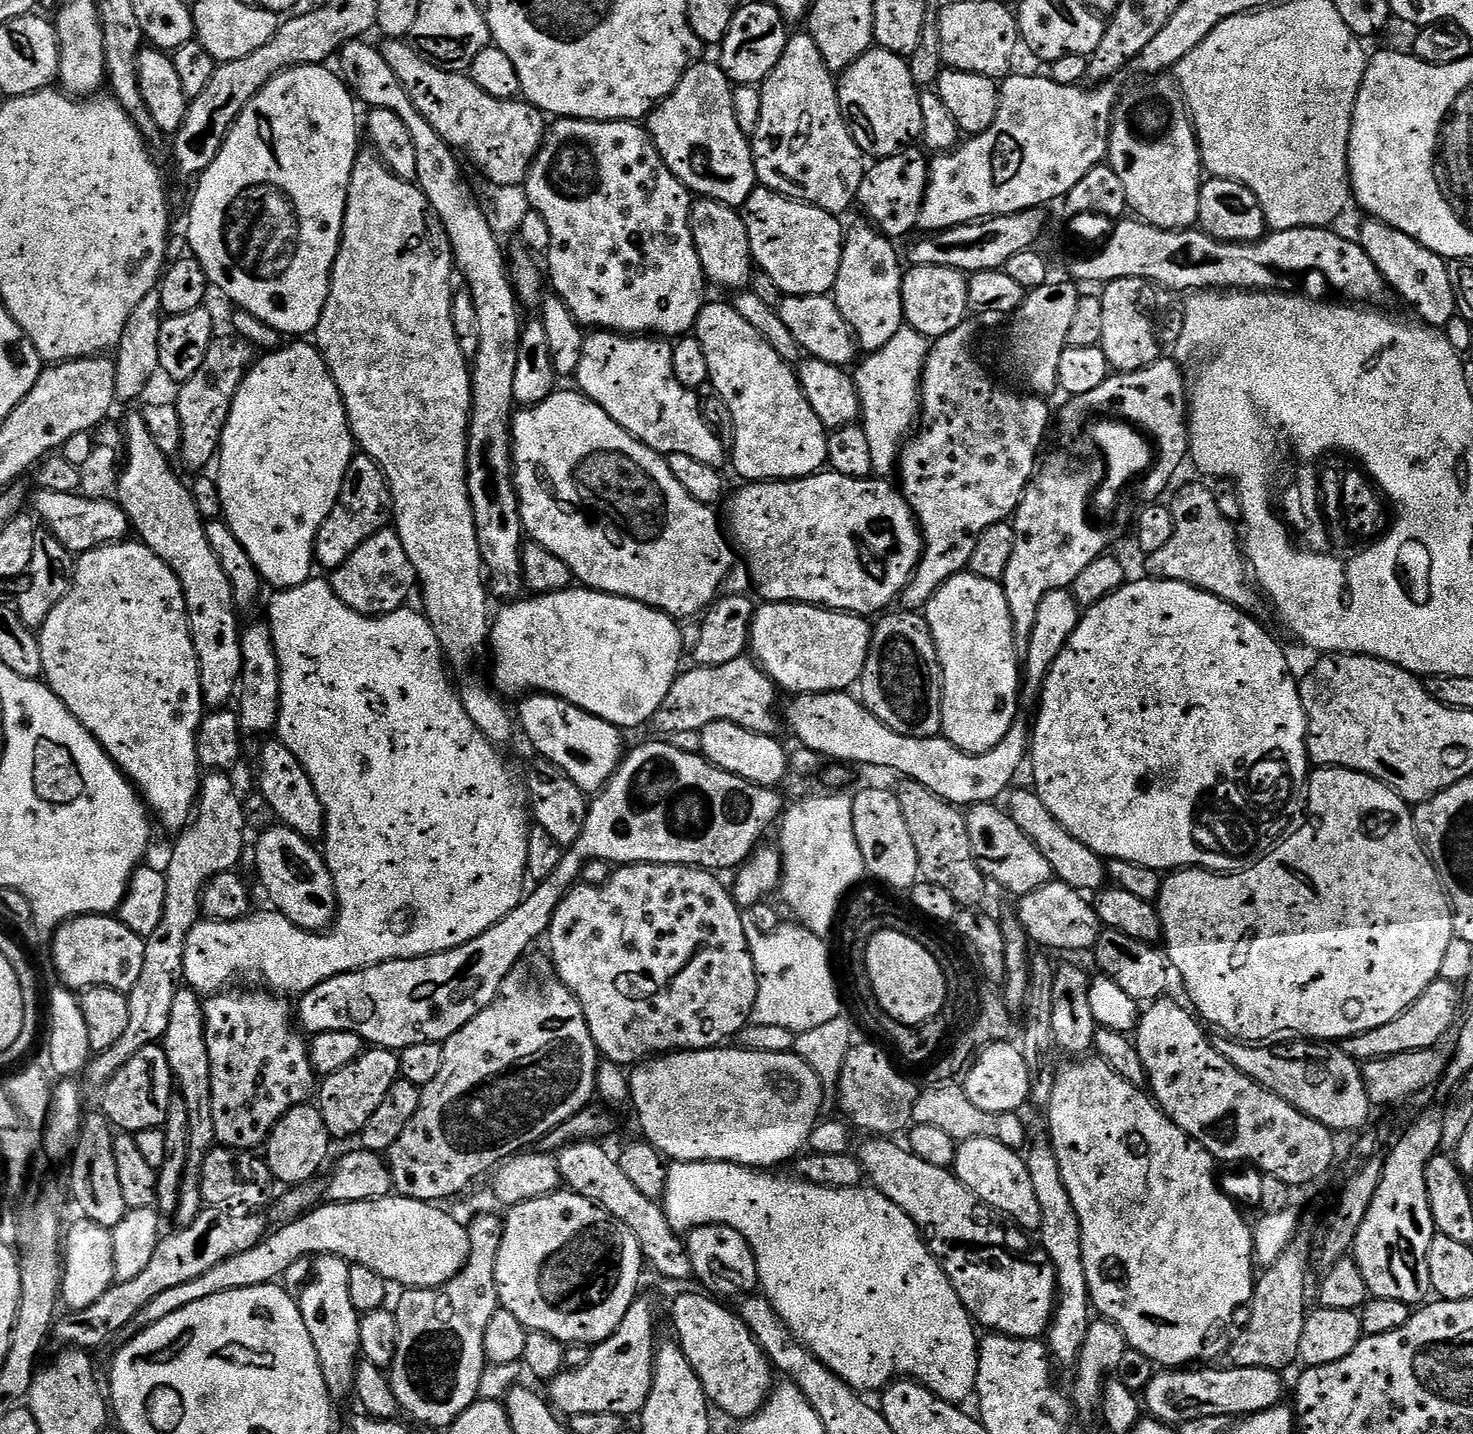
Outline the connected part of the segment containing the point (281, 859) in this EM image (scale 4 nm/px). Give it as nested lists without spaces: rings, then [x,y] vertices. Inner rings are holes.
[[[283,826],[268,828],[256,840],[256,872],[273,909],[294,926],[307,932],[323,932],[332,927],[337,914],[336,887],[323,855],[294,830]]]

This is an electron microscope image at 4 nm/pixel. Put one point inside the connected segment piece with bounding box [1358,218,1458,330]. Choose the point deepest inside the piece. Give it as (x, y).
(1422, 278)

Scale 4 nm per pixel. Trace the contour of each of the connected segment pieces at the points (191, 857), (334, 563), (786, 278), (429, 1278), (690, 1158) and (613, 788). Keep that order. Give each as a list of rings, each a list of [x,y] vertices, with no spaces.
[[[208,772],[200,781],[200,795],[194,805],[194,815],[190,823],[175,837],[176,845],[172,848],[172,857],[168,860],[168,868],[164,872],[166,878],[166,906],[162,912],[162,922],[158,922],[158,930],[150,934],[144,941],[146,958],[142,962],[142,975],[138,982],[134,982],[132,991],[127,993],[130,1006],[130,1022],[123,1032],[122,1038],[110,1046],[110,1050],[97,1052],[88,1061],[86,1076],[89,1076],[97,1086],[103,1086],[112,1079],[112,1076],[138,1054],[138,1050],[146,1050],[146,1046],[160,1044],[166,1034],[166,1026],[170,1026],[170,1010],[174,1006],[174,994],[182,986],[184,978],[184,959],[186,958],[186,938],[190,938],[190,930],[200,923],[202,909],[200,897],[208,881],[213,880],[218,874],[231,872],[237,867],[236,863],[244,856],[244,804],[236,793],[236,784],[233,777],[227,772]]]
[[[363,454],[353,455],[350,466],[346,470],[346,478],[342,482],[342,490],[338,494],[338,502],[334,502],[334,510],[322,522],[316,539],[315,563],[325,570],[342,566],[366,538],[378,534],[389,527],[393,519],[392,488],[384,477],[382,469],[370,457]]]
[[[763,186],[750,194],[742,215],[755,267],[774,278],[785,296],[826,296],[833,291],[846,233],[837,217]]]
[[[393,1194],[390,1196],[383,1196],[381,1200],[367,1200],[366,1202],[350,1202],[349,1204],[334,1204],[331,1202],[324,1202],[324,1205],[321,1206],[321,1208],[316,1208],[313,1210],[313,1212],[305,1211],[303,1214],[305,1216],[300,1216],[297,1218],[297,1220],[292,1220],[289,1222],[289,1224],[284,1224],[281,1226],[280,1229],[277,1230],[277,1232],[269,1231],[267,1235],[265,1235],[264,1239],[260,1240],[258,1242],[258,1246],[254,1246],[250,1250],[244,1250],[242,1254],[236,1254],[234,1258],[228,1258],[226,1260],[223,1260],[218,1264],[218,1266],[214,1266],[211,1270],[206,1270],[206,1274],[202,1274],[202,1278],[194,1278],[194,1282],[186,1282],[183,1286],[173,1286],[171,1290],[165,1290],[163,1294],[158,1294],[158,1298],[154,1298],[154,1302],[149,1302],[145,1308],[142,1309],[142,1311],[137,1314],[136,1319],[134,1321],[135,1327],[137,1329],[143,1330],[146,1328],[149,1328],[154,1322],[162,1322],[162,1318],[170,1318],[170,1314],[174,1314],[178,1310],[182,1310],[182,1306],[190,1306],[190,1302],[202,1302],[202,1298],[210,1298],[210,1294],[226,1294],[226,1290],[246,1290],[250,1286],[262,1286],[263,1284],[275,1284],[277,1281],[279,1281],[281,1278],[284,1277],[286,1274],[286,1270],[290,1269],[290,1266],[293,1266],[294,1262],[298,1262],[299,1259],[306,1259],[306,1258],[315,1258],[318,1256],[337,1256],[338,1258],[342,1258],[343,1260],[347,1260],[349,1265],[357,1264],[358,1266],[366,1266],[366,1270],[374,1270],[374,1274],[382,1274],[382,1278],[384,1280],[387,1280],[389,1285],[396,1286],[396,1284],[401,1284],[399,1287],[401,1289],[407,1290],[409,1288],[440,1288],[445,1284],[446,1282],[450,1282],[454,1277],[456,1277],[461,1270],[464,1268],[464,1264],[468,1261],[468,1255],[470,1254],[470,1242],[468,1241],[468,1230],[467,1227],[462,1223],[459,1224],[458,1221],[455,1220],[454,1217],[451,1216],[448,1212],[443,1212],[443,1207],[437,1206],[435,1203],[426,1201],[426,1200],[415,1200],[414,1198],[406,1198],[405,1196],[399,1195],[399,1194]]]
[[[721,1046],[707,1048],[701,1052],[670,1052],[663,1056],[649,1058],[633,1067],[630,1072],[630,1104],[636,1107],[636,1116],[640,1119],[640,1128],[644,1131],[643,1139],[655,1146],[660,1155],[672,1162],[702,1162],[703,1160],[721,1160],[731,1164],[742,1164],[745,1168],[757,1170],[775,1169],[775,1164],[795,1161],[805,1151],[810,1134],[816,1129],[821,1119],[823,1102],[826,1097],[824,1087],[818,1075],[793,1051],[782,1054],[750,1052],[739,1046]]]
[[[652,740],[649,744],[640,744],[633,752],[631,749],[631,751],[625,755],[624,759],[621,760],[619,768],[617,768],[616,773],[608,779],[608,784],[605,788],[602,791],[595,793],[594,799],[589,803],[588,813],[586,814],[586,826],[582,826],[582,834],[579,836],[578,842],[574,842],[572,847],[565,851],[562,862],[558,862],[558,867],[555,868],[554,874],[550,874],[550,878],[539,881],[539,883],[533,887],[536,889],[534,889],[533,892],[531,889],[531,891],[525,895],[520,905],[510,914],[506,914],[506,918],[502,918],[497,924],[490,926],[490,930],[478,934],[478,938],[474,938],[470,942],[466,942],[457,948],[451,948],[445,952],[435,952],[433,956],[415,956],[409,960],[387,960],[386,962],[375,964],[369,968],[362,968],[359,972],[338,974],[326,982],[314,986],[314,990],[303,993],[303,995],[299,997],[299,1027],[308,1034],[346,1030],[350,1034],[358,1034],[369,1045],[378,1048],[390,1048],[393,1050],[401,1050],[400,1048],[408,1048],[404,1050],[416,1050],[421,1046],[431,1046],[449,1040],[458,1030],[462,1030],[462,1026],[466,1026],[466,1022],[470,1022],[479,1014],[479,1012],[486,1010],[486,1006],[490,1006],[490,1002],[494,1002],[494,998],[500,992],[502,982],[506,982],[506,978],[514,971],[516,965],[527,957],[524,955],[527,954],[528,947],[530,947],[539,936],[541,939],[541,937],[547,933],[554,910],[562,902],[562,898],[568,895],[568,893],[576,887],[578,881],[581,879],[583,868],[587,861],[606,860],[616,866],[623,866],[626,864],[691,864],[693,868],[706,868],[709,870],[720,870],[716,868],[739,869],[758,848],[758,845],[761,843],[759,840],[763,838],[764,831],[766,831],[772,823],[775,825],[777,821],[781,819],[782,809],[785,807],[785,804],[783,798],[780,797],[778,793],[779,791],[777,791],[776,788],[763,788],[760,784],[751,784],[746,778],[738,778],[726,770],[715,768],[709,760],[704,759],[703,755],[695,752],[687,752],[686,750],[678,750],[670,742],[664,741],[663,744],[660,740]]]

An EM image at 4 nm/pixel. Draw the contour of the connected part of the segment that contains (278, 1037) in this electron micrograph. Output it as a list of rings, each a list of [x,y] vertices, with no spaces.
[[[236,990],[218,992],[204,1000],[214,1134],[217,1145],[252,1152],[267,1145],[274,1126],[287,1112],[313,1099],[318,1077],[308,1053],[309,1041],[294,1019],[293,1005],[291,1008],[283,995],[268,990],[232,991]]]

